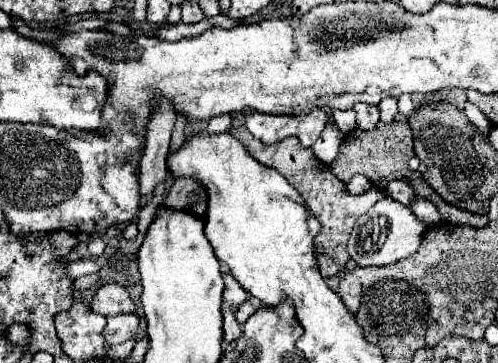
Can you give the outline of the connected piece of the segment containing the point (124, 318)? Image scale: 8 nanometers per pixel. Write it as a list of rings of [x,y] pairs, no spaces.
[[[115,314],[107,316],[107,326],[103,330],[103,338],[107,344],[121,344],[135,338],[139,328],[139,318],[135,314]]]

